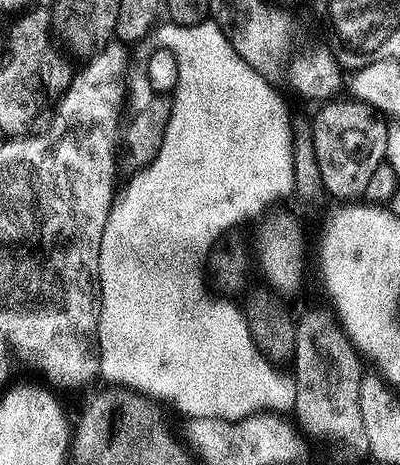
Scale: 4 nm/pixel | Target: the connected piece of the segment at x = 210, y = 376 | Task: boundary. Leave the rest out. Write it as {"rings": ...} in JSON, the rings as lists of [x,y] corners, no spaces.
{"rings":[[[210,19],[198,25],[164,24],[156,26],[156,44],[175,55],[179,63],[179,83],[171,94],[171,123],[167,123],[167,135],[163,135],[163,147],[159,147],[159,155],[155,155],[155,159],[146,169],[132,174],[129,186],[122,197],[120,194],[119,200],[109,213],[107,227],[103,231],[103,243],[99,251],[101,314],[95,338],[95,345],[99,350],[99,373],[102,378],[109,380],[106,382],[110,386],[133,389],[161,403],[170,401],[188,418],[218,417],[224,421],[242,421],[243,418],[256,413],[285,415],[292,410],[295,403],[295,383],[292,376],[277,368],[257,350],[257,344],[254,343],[253,335],[245,321],[221,321],[221,313],[217,313],[217,305],[213,305],[214,294],[207,285],[193,285],[193,289],[185,293],[185,261],[206,264],[206,260],[201,257],[201,209],[217,209],[217,177],[289,177],[289,137],[293,134],[294,122],[289,121],[289,109],[285,106],[284,99],[269,86],[270,82],[266,77],[253,70],[235,51],[235,47],[231,47],[225,30],[216,21]]]}

